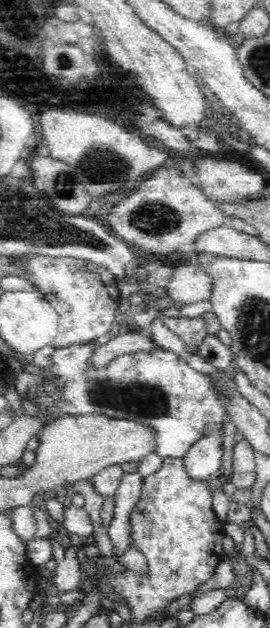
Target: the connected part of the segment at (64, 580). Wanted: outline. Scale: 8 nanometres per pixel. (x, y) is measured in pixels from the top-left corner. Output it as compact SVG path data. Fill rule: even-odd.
M69 533L69 538L73 547L65 552L65 557L57 561L56 572L53 577L54 592L56 594L66 593L66 591L74 590L80 585L80 563L74 551L76 545L80 545L81 537Z

